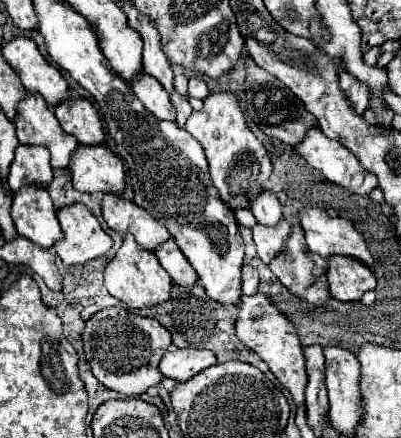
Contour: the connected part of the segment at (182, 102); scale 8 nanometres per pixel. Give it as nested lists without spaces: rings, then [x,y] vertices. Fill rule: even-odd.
[[[173,91],[173,95],[171,95],[171,103],[173,103],[173,107],[177,109],[177,125],[183,127],[185,121],[187,121],[187,115],[193,113],[193,109],[191,109],[189,101],[187,101],[183,95],[179,95],[177,91]]]

